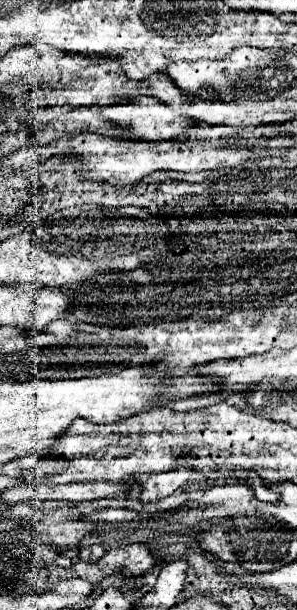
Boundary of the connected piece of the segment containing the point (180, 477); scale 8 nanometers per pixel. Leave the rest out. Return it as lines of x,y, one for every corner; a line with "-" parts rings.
187,456
179,458
179,464
181,464
179,470
151,474
149,480
143,484
141,494
137,496
137,500
141,500
141,502
157,502
157,500
161,500
165,496
171,496
175,490
185,486
189,480
195,480
195,474
189,468
185,468
185,460
187,460

